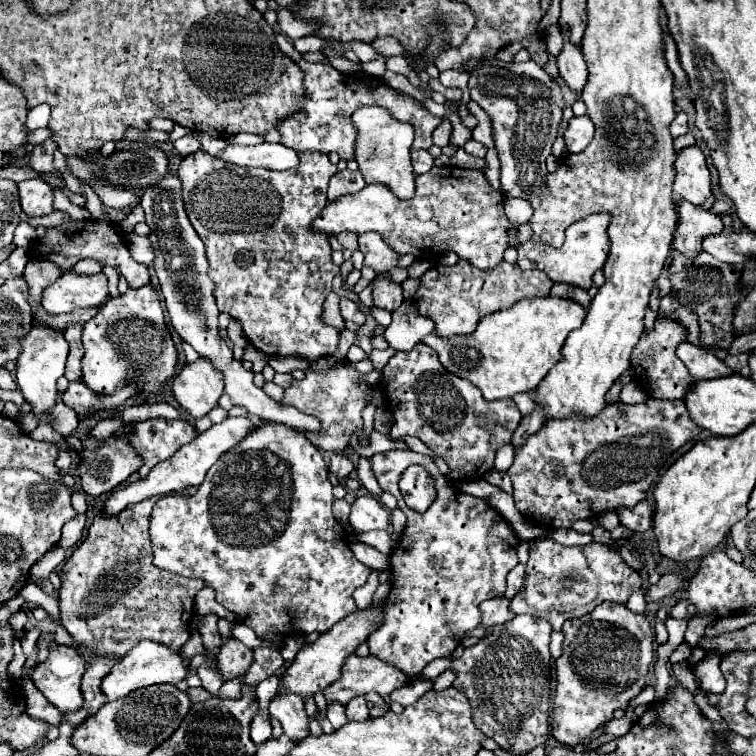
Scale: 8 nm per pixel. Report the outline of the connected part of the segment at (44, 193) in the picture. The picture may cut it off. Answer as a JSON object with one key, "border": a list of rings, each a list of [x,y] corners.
{"border":[[[24,180],[18,182],[18,196],[22,210],[28,216],[46,216],[50,214],[52,208],[52,188],[44,180]]]}

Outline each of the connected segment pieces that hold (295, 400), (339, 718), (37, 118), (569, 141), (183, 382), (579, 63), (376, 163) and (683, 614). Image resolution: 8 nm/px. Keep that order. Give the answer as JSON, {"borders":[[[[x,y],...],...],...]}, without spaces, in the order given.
{"borders":[[[[338,364],[326,372],[318,370],[304,370],[302,380],[294,380],[290,388],[286,388],[282,404],[290,404],[298,408],[300,412],[306,412],[310,416],[316,416],[322,420],[322,428],[318,432],[304,432],[306,438],[320,450],[328,452],[344,452],[350,448],[350,438],[358,436],[358,440],[364,438],[364,426],[362,426],[362,408],[366,406],[368,390],[370,386],[362,382],[362,374],[352,368],[352,364]]],[[[328,704],[328,712],[326,712],[326,718],[330,720],[330,724],[334,728],[342,728],[342,724],[348,722],[346,714],[344,714],[344,706],[342,704]]],[[[40,104],[29,110],[26,121],[26,129],[32,131],[48,126],[51,109],[47,104]]],[[[574,116],[564,132],[568,152],[582,152],[594,138],[594,124],[588,116]]],[[[198,358],[194,364],[184,366],[174,378],[172,392],[184,412],[192,418],[202,418],[218,406],[224,394],[224,380],[206,358]]],[[[566,28],[562,30],[562,34],[564,34],[566,40],[564,40],[564,50],[562,50],[560,56],[558,56],[560,76],[562,76],[562,80],[568,84],[568,88],[570,88],[574,94],[580,94],[582,88],[586,86],[586,80],[588,80],[588,68],[586,68],[586,62],[584,62],[584,58],[582,58],[580,48],[568,42]]],[[[362,106],[354,112],[352,122],[358,130],[356,138],[356,162],[366,184],[384,184],[388,186],[396,198],[408,200],[414,196],[414,170],[410,158],[410,144],[414,140],[414,128],[410,124],[402,124],[390,116],[380,106]]],[[[680,602],[680,604],[674,604],[674,606],[672,606],[670,616],[672,616],[672,618],[692,618],[692,616],[694,616],[694,610],[692,610],[686,602]]]]}

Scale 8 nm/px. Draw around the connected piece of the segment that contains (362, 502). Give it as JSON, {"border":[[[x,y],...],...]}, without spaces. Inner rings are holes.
{"border":[[[358,496],[350,506],[350,524],[358,532],[386,530],[390,524],[390,512],[374,496]]]}

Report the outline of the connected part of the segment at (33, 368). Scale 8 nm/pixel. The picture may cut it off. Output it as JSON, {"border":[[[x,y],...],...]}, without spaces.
{"border":[[[32,320],[32,330],[22,340],[22,352],[16,360],[16,382],[20,392],[24,394],[26,402],[32,404],[32,412],[40,420],[40,424],[50,424],[48,410],[56,404],[56,380],[64,374],[66,356],[68,356],[68,344],[60,330],[54,330],[52,326],[42,326],[36,320]]]}

